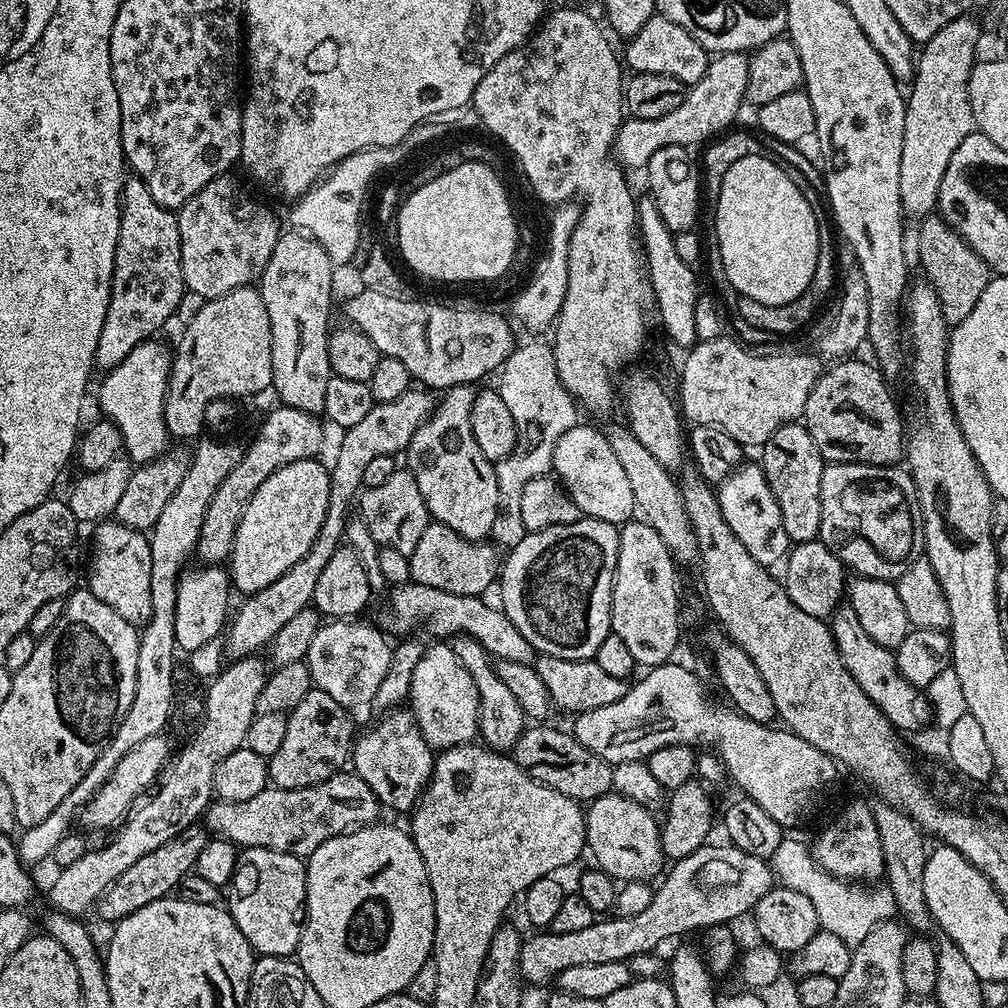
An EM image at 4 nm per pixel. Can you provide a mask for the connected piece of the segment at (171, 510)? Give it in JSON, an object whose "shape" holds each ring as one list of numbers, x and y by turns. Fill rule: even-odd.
{"shape":[[200,438,195,441,195,444,197,443,196,449,190,452,188,470,186,478,182,478,182,486,178,486,178,490,174,490,170,502,166,502,162,514,158,514,158,522,150,530,148,545,150,546,150,606,152,607,152,619,139,629,138,678,134,686,134,702,130,702,130,710,126,710,126,718,122,718,122,722,116,727,116,731,112,733,111,740,100,751,98,758,90,766,90,770,78,782,78,786,74,786,74,790,70,790,70,794,66,794,66,798,62,798,62,802,58,802,58,806,54,806,54,810,50,814,46,814,46,818,42,818,42,822,38,822,32,828,25,828,19,833,19,836,21,836,20,840,18,836,18,855,25,865,32,866,30,864,36,864,39,860,47,861,51,857,52,851,58,846,58,842,62,842,62,838,68,835,80,809,112,777,114,766,118,766,118,762,122,757,130,750,134,750,134,746,146,742,151,736,161,735,169,727,172,719,172,699,176,689,175,684,172,682,172,674,178,668,178,664,176,664,178,649,176,647,176,635,174,634,174,610,178,602,180,578,186,568,184,563,187,562,188,556,190,560,190,557,195,553,200,527,206,516,206,506,210,506,210,498,214,498,214,490,218,490,218,486,222,486,222,482,230,474,230,470,234,470,234,466,238,466,242,455,241,445,223,444,224,440,220,438,204,439]]}

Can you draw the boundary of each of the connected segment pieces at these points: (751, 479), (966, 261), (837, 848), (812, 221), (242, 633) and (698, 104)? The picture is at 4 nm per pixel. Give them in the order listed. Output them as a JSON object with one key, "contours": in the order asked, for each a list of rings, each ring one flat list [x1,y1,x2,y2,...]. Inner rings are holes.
{"contours":[[[741,463,718,485,722,518,726,518,726,526,734,530,738,542,750,550,750,558,754,558,754,562,765,566,779,565,790,551,790,541,782,527,782,510,778,510,778,502,766,482,763,467,759,463,748,463]],[[933,214,923,217,919,224,914,238,918,242,921,271,925,272,925,279,931,284,934,294,938,294,942,318,950,326,955,326,962,322,962,318,970,315,978,298,982,298,982,290,986,290,992,277,991,268,942,216]],[[856,800,848,804,824,829,814,843,816,863,822,870,849,882,876,882,884,876,884,854,880,845,878,822,874,820,872,804]],[[761,154,738,158,738,162,734,162,734,166,730,166,730,170,726,170,726,178,722,178,722,190,714,201,714,208,716,208,714,238,718,242,718,250,722,254,722,266,726,270,726,278,730,282,730,286,734,286,734,290,738,290,743,296,754,298,754,302,762,302,766,306,782,306,786,302,794,302,794,298,798,298,798,294,806,291,814,278,814,270,818,262,818,250,820,249,818,221,810,202,806,202,804,192,798,190,798,186,794,186,794,182,790,182,790,178,786,178,784,169,779,163,776,165,774,161,767,160,766,156]],[[410,390,402,394,402,398,394,398,394,402,382,402,375,404,358,422,358,426,350,426,343,429,340,445,336,448,336,461,330,464,330,502,326,510,326,518,322,518,322,530,318,530,318,538,314,538,314,546,282,578,270,582,262,590,251,593,248,600,240,609,235,609,230,623,226,628,226,637,223,641,224,655,228,658,243,659,259,653,260,647,271,645,274,634,294,618,303,608,312,604,314,585,318,582,318,577,326,567,326,562,330,562,330,557,338,551,345,543,344,531,346,522,350,515,348,503,357,499,362,488,362,470,366,470,367,464,374,458,379,458,381,454,396,456,403,453,414,434,425,424,428,417,432,415,434,400,431,400,429,393,424,390]],[[722,52,713,55,709,59,706,74,702,74,702,78,698,78,698,82,685,91,677,109,660,118,625,119,612,144,613,159,625,169,642,170,647,167,650,158,666,146,678,145,691,149,692,144,703,145,729,131,735,125,732,123,735,122,740,107,746,104,749,61,749,57,743,52]]]}

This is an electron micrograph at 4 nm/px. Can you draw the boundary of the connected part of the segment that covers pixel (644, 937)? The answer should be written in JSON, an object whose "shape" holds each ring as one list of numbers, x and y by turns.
{"shape":[[709,842,704,845,703,848,699,848,698,850,694,850,694,854,686,854,686,858,682,858,681,860,675,861,667,869,666,875,663,877,664,885,661,888,657,887,652,894,652,901,650,902,650,906,646,906,646,910,642,910,642,914,634,914,633,916,621,916,617,915,615,917,616,920,608,920,612,918,600,918,597,919,596,923,591,924,590,926,586,926,586,930,574,930,574,934,532,934,536,936,527,937,524,940,524,945,522,946,522,950,520,951,520,974,521,977,525,981,528,980,532,984,544,984,547,980,555,981,562,970,570,970,570,966,582,966,589,962,618,962,619,960,627,962,634,955,640,955,643,952,651,952,655,953,657,949,660,947,659,944,663,942,663,940,668,940,671,936,684,936,687,932,692,932,695,928,704,928,703,930,711,930,717,926,728,926,733,922,731,920,736,920,739,916,744,916,753,911,755,909,756,903,762,899,764,895,768,893,768,891,774,887,774,877,772,874,772,865,769,863,767,859,763,856,755,856,754,854,746,854,746,850,742,850,741,848,735,848,735,846,731,842,724,842,724,845,715,844,715,842]]}

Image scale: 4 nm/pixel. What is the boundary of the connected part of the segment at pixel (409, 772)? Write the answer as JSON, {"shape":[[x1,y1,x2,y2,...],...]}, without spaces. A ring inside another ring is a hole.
{"shape":[[389,710,379,719,365,736,355,737,350,764,362,782,374,790,376,799,385,809,393,808,396,812,408,814,420,803,420,795,428,787,434,750,422,738,411,711]]}

